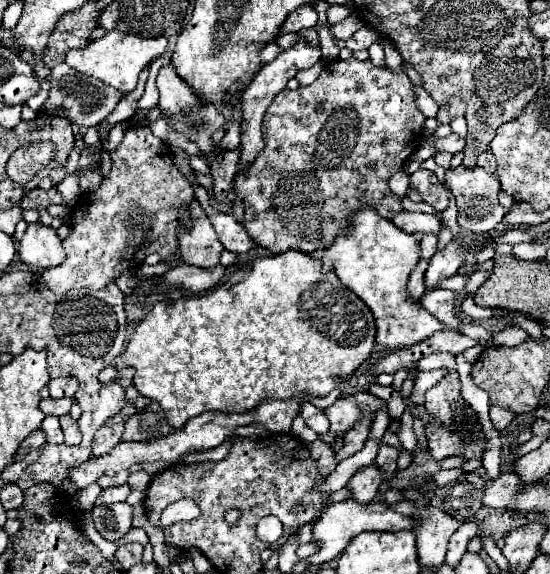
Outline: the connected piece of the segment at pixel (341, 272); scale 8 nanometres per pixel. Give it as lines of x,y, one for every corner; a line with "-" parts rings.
361,208
353,216
351,226
335,238
335,244
331,244
329,250
323,252
321,260
325,272
333,270
337,278
369,306
377,324
377,344
389,350
399,350
423,342
437,330
447,328
435,320
421,302
409,298
407,282
421,260
417,238
399,230
391,220
379,216
375,210

